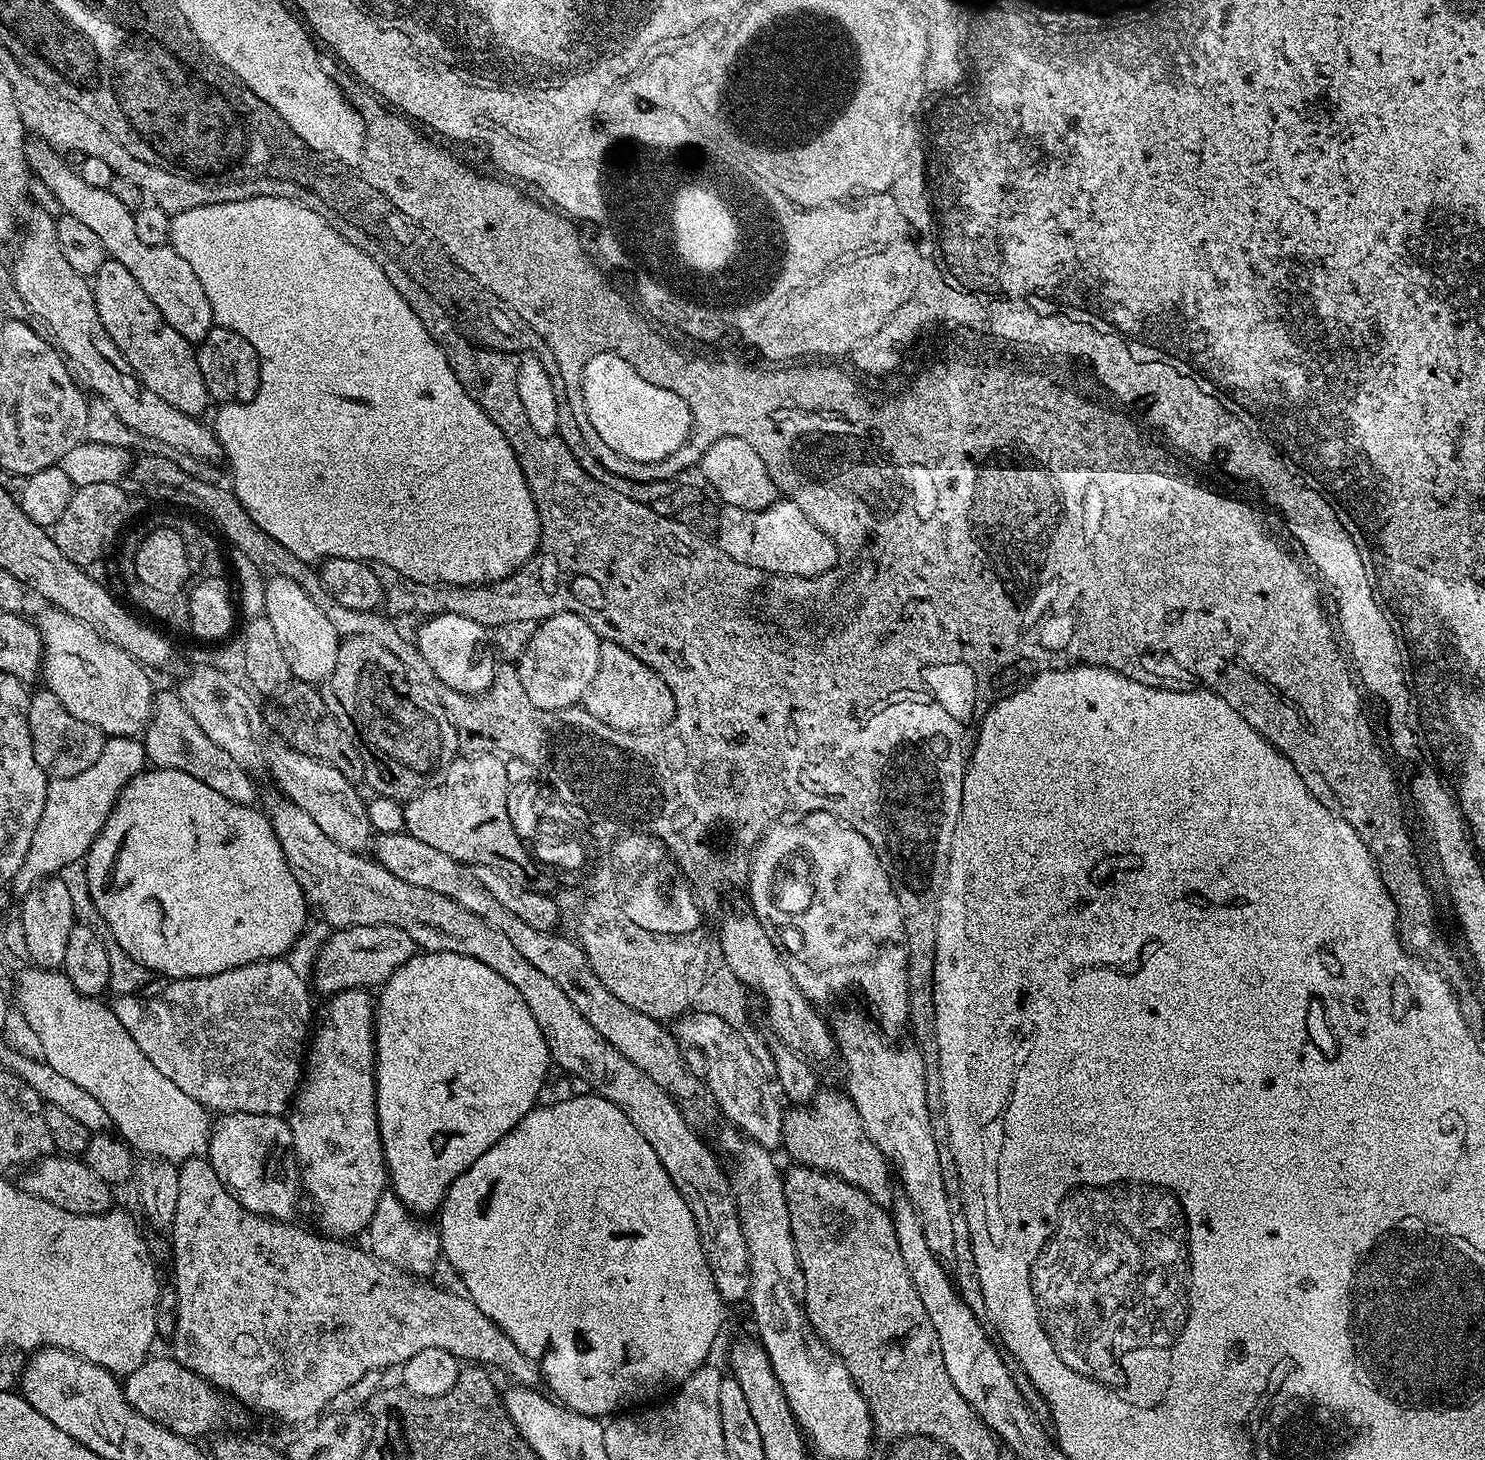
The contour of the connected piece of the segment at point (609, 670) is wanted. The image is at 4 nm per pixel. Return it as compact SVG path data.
M607 642L601 643L598 674L594 674L594 682L590 682L586 690L582 708L600 724L619 732L647 732L663 728L676 713L674 694L656 669L634 658L630 650Z

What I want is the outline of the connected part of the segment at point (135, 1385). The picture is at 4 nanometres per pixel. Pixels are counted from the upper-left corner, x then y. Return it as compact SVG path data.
M165 1354L155 1360L145 1360L138 1370L129 1372L123 1381L124 1397L146 1418L156 1424L162 1424L179 1436L200 1438L203 1432L208 1432L218 1424L224 1424L236 1416L233 1401L213 1384L194 1374L189 1368L184 1368L171 1355Z

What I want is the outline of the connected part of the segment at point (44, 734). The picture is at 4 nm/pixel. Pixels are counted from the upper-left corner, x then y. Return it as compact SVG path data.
M47 690L31 693L28 702L28 729L34 762L38 762L44 775L49 778L77 776L82 774L82 770L90 770L90 766L98 762L106 739L105 733L90 726L90 722L74 718L74 714L70 714L70 710L66 710L66 706L58 702L56 695Z

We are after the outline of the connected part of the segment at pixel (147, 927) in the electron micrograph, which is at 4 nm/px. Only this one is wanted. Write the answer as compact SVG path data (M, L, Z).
M152 766L138 773L120 790L120 797L116 799L112 812L90 846L86 863L83 865L84 876L88 879L88 896L92 899L97 914L104 919L104 924L108 927L107 935L116 939L118 946L122 946L122 950L126 950L130 958L142 962L142 966L146 966L153 974L160 975L161 972L162 975L168 976L164 978L172 980L213 976L259 960L279 960L287 957L287 952L295 946L296 939L303 934L304 927L308 924L310 905L304 897L302 886L296 881L286 862L286 854L282 852L282 846L270 826L267 815L257 808L247 808L240 800L222 798L218 790L210 790L206 782L198 782L198 778L182 774L182 770Z

